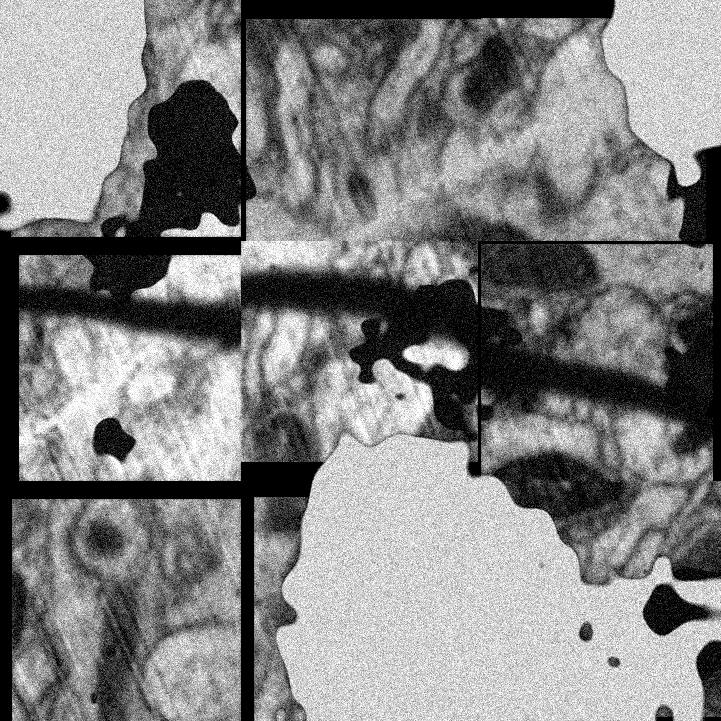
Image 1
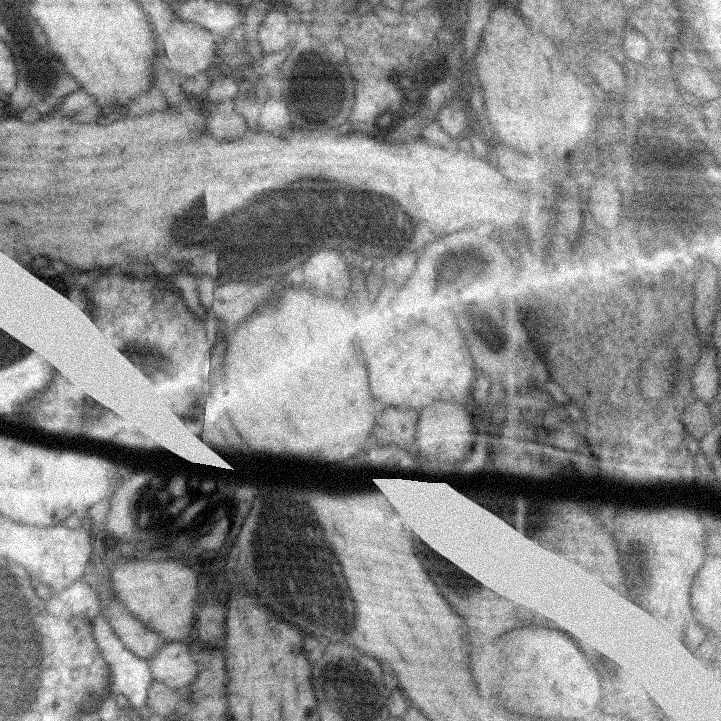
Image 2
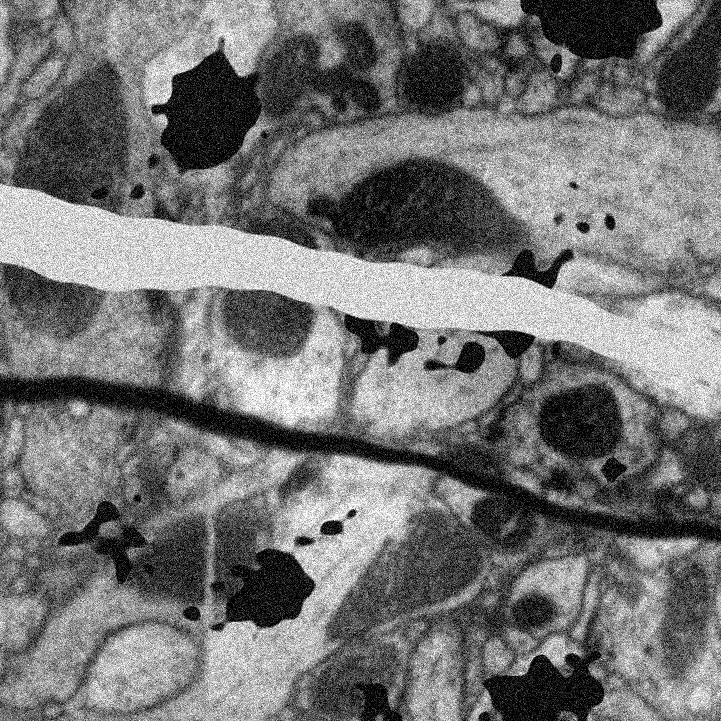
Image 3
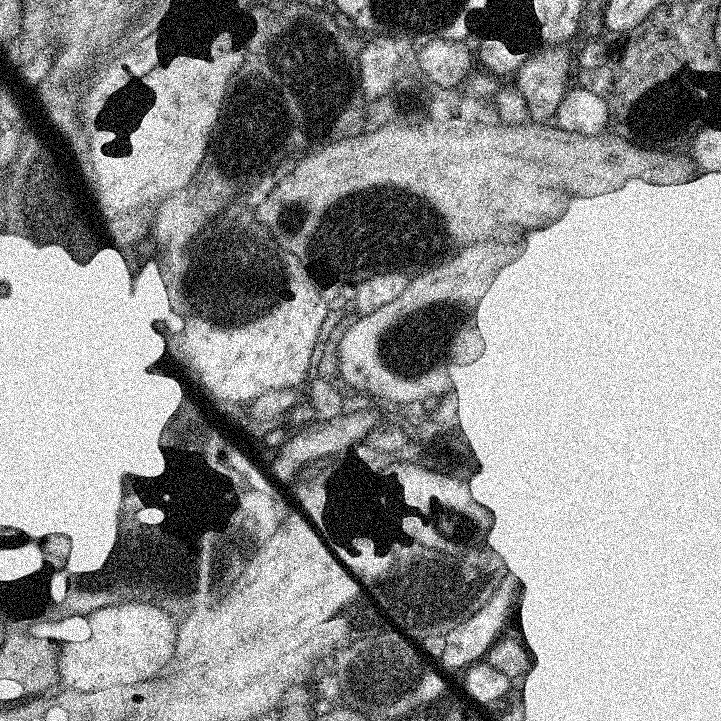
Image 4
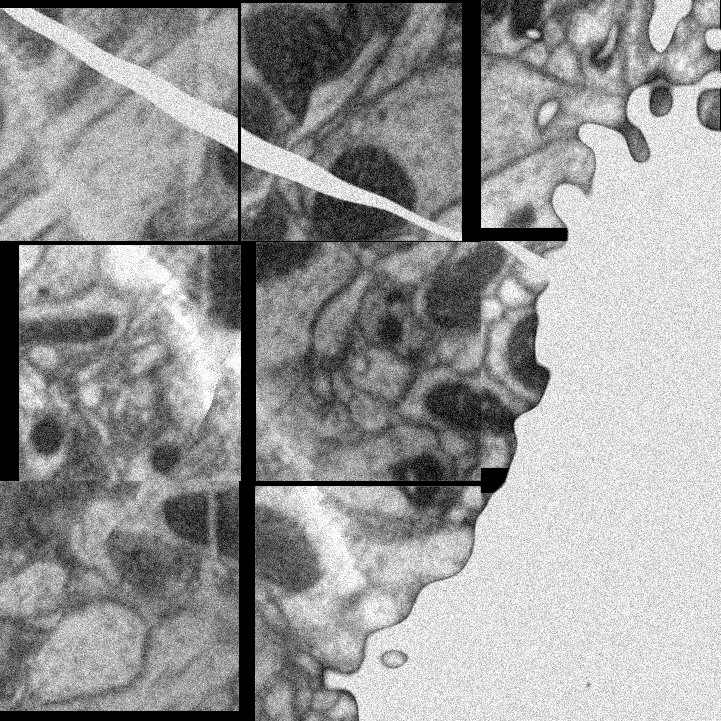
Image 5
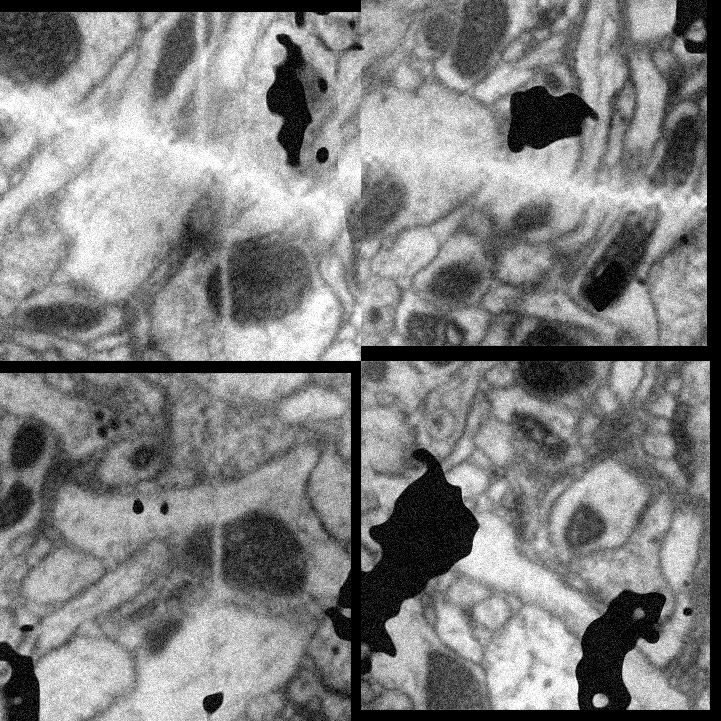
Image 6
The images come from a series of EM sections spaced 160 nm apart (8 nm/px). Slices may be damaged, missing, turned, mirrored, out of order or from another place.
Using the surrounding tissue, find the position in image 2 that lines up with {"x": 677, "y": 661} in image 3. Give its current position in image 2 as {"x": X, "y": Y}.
{"x": 7, "y": 663}

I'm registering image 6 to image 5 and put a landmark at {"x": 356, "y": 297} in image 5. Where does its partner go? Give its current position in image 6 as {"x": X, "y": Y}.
{"x": 355, "y": 352}

